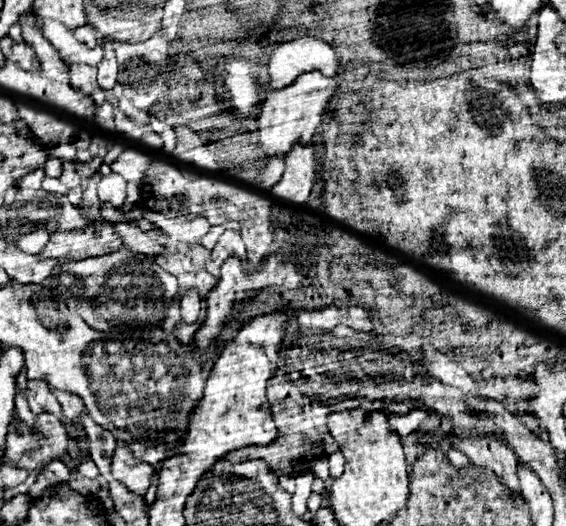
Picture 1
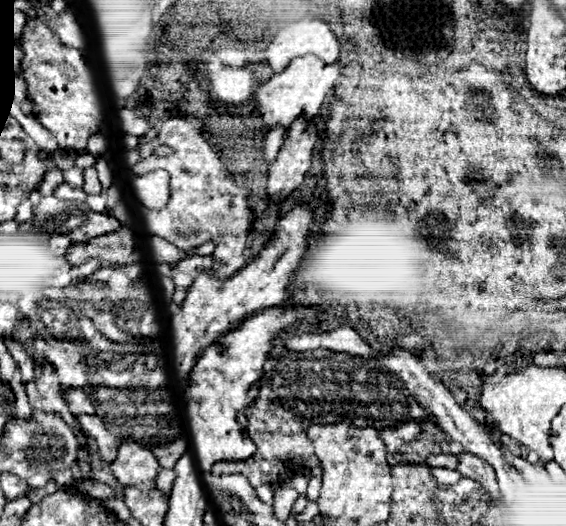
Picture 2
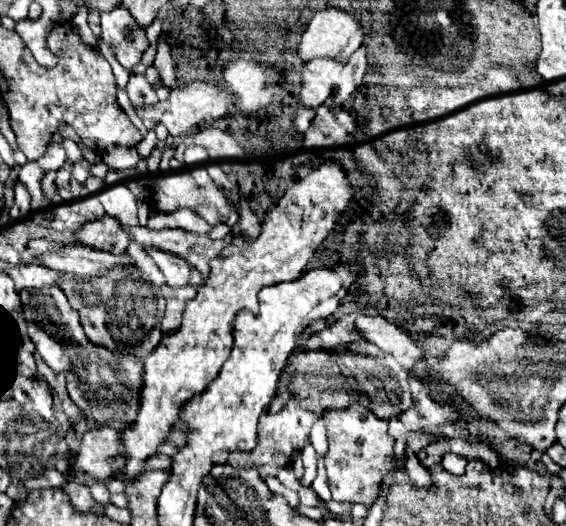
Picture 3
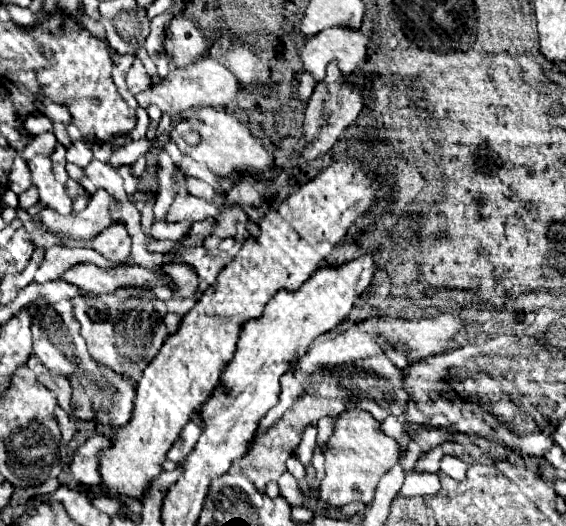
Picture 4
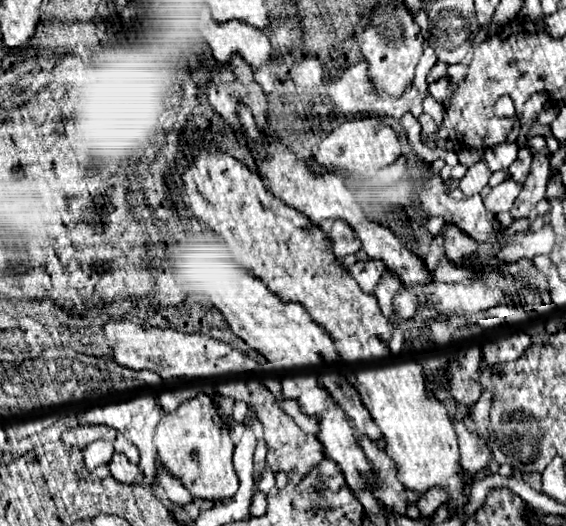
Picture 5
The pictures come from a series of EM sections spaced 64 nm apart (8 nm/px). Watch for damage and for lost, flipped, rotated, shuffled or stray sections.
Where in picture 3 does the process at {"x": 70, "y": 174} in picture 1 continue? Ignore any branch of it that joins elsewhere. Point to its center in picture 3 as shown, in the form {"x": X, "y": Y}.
{"x": 64, "y": 175}

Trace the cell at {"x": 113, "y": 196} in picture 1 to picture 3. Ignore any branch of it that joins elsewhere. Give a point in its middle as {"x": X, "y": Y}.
{"x": 116, "y": 199}

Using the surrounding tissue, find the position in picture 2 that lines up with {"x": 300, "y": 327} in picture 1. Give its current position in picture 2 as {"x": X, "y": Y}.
{"x": 277, "y": 350}

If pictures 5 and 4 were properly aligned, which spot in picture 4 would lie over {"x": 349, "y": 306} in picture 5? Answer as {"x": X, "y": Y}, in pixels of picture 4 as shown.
{"x": 231, "y": 290}

